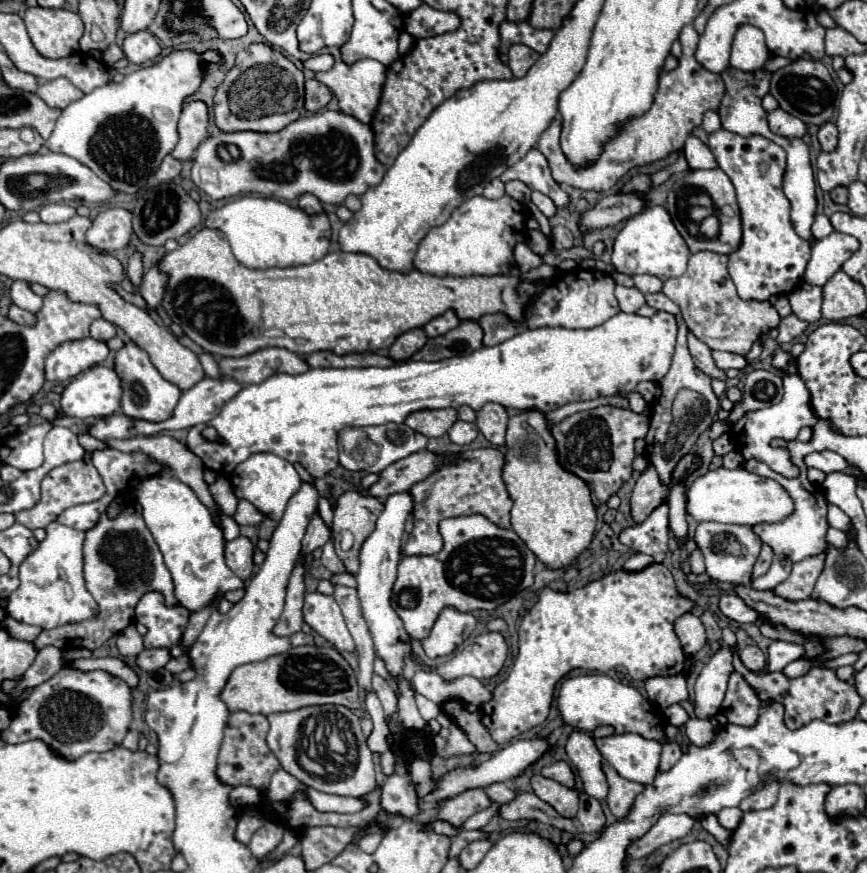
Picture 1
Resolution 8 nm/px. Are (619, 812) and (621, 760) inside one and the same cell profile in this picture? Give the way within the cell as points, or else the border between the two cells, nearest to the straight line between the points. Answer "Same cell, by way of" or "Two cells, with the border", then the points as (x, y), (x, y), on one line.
Two cells, with the border (603, 761), (613, 766), (614, 770), (622, 778), (638, 782), (638, 784), (643, 784), (645, 787)

